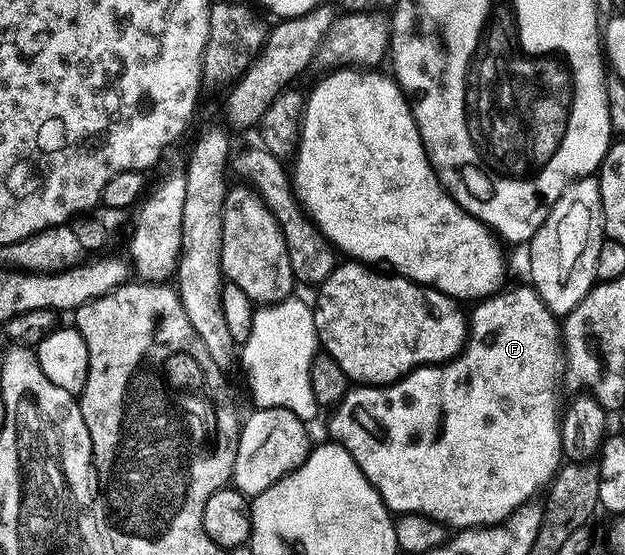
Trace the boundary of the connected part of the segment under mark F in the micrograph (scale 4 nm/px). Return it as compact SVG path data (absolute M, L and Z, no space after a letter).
M532 286L502 289L495 295L482 299L468 316L469 338L465 340L465 347L461 354L450 359L448 363L417 367L410 371L403 379L395 383L384 385L353 385L347 394L332 408L329 419L328 438L337 443L351 457L355 457L355 465L363 469L367 481L379 493L381 500L389 506L390 512L397 515L419 513L431 517L435 521L444 523L449 529L464 529L466 527L489 527L494 523L501 523L514 509L522 507L524 503L534 498L536 491L541 492L552 482L557 474L557 468L562 466L561 453L561 421L559 407L557 411L557 379L563 375L563 344L558 316L547 309L547 305L537 296Z

